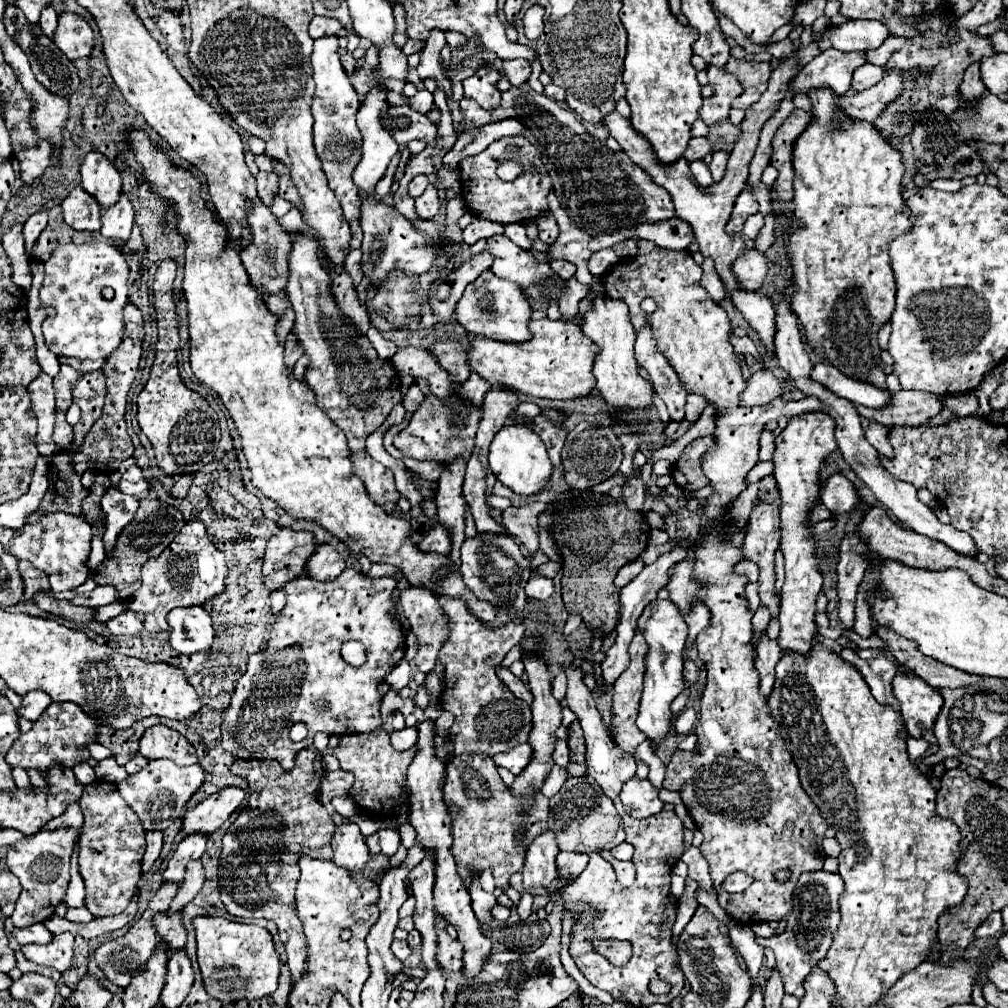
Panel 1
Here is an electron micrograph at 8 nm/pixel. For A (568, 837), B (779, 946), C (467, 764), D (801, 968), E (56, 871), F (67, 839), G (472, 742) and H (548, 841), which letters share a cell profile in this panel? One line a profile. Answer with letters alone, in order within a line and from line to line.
A
B D
C
E F
G
H

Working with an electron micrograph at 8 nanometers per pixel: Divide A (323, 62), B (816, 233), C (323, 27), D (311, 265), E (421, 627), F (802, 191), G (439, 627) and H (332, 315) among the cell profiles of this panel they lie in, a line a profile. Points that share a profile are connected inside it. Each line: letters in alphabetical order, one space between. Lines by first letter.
A
B F
C
D H
E G

